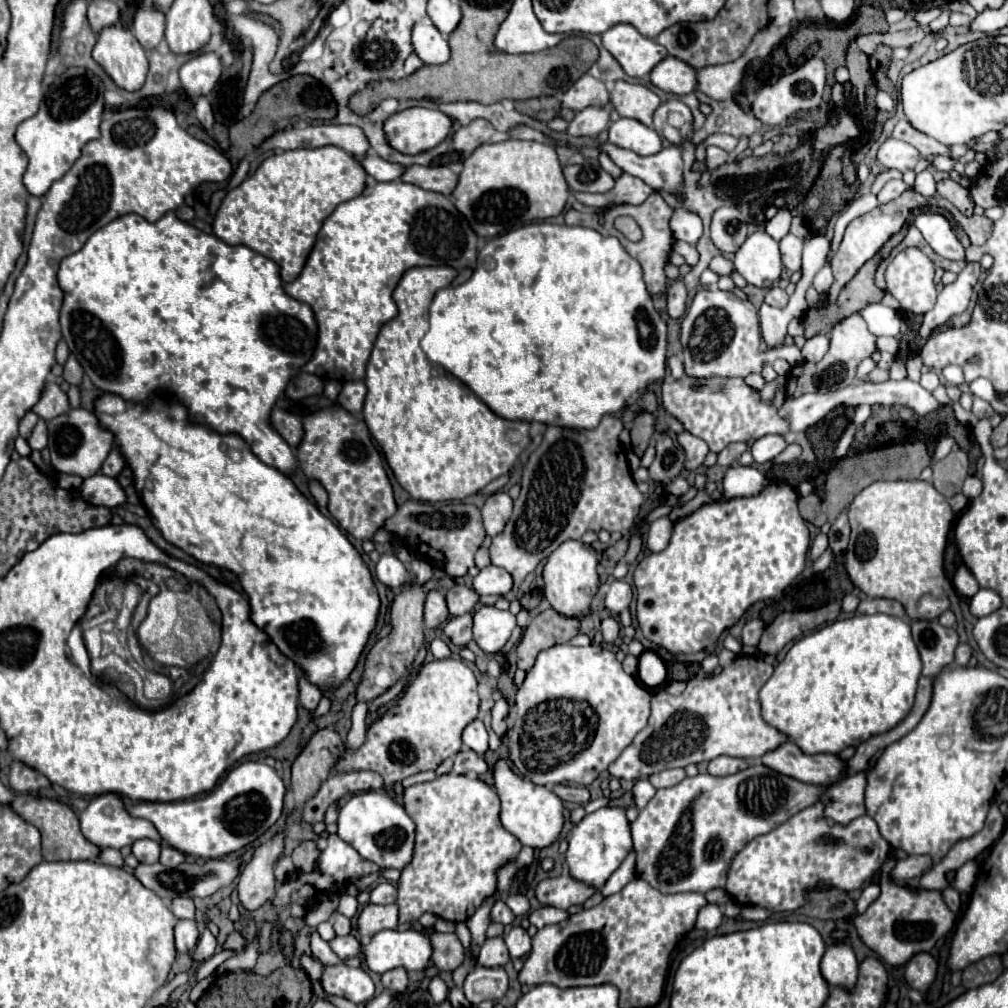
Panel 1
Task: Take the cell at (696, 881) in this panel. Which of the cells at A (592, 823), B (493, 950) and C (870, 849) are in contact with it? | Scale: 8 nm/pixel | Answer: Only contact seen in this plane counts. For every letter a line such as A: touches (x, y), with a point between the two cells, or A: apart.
A: touches (631, 837)
B: apart
C: touches (763, 834)

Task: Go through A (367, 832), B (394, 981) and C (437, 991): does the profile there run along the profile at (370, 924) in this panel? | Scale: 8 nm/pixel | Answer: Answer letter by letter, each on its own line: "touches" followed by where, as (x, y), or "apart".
A: apart
B: apart
C: apart

